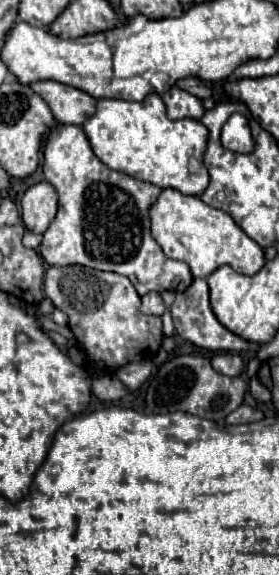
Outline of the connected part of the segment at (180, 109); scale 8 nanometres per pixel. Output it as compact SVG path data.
M172 86L166 94L162 94L162 100L164 100L166 112L172 120L178 120L178 118L200 120L202 114L204 114L202 100L198 100L196 96L180 90L178 86Z

